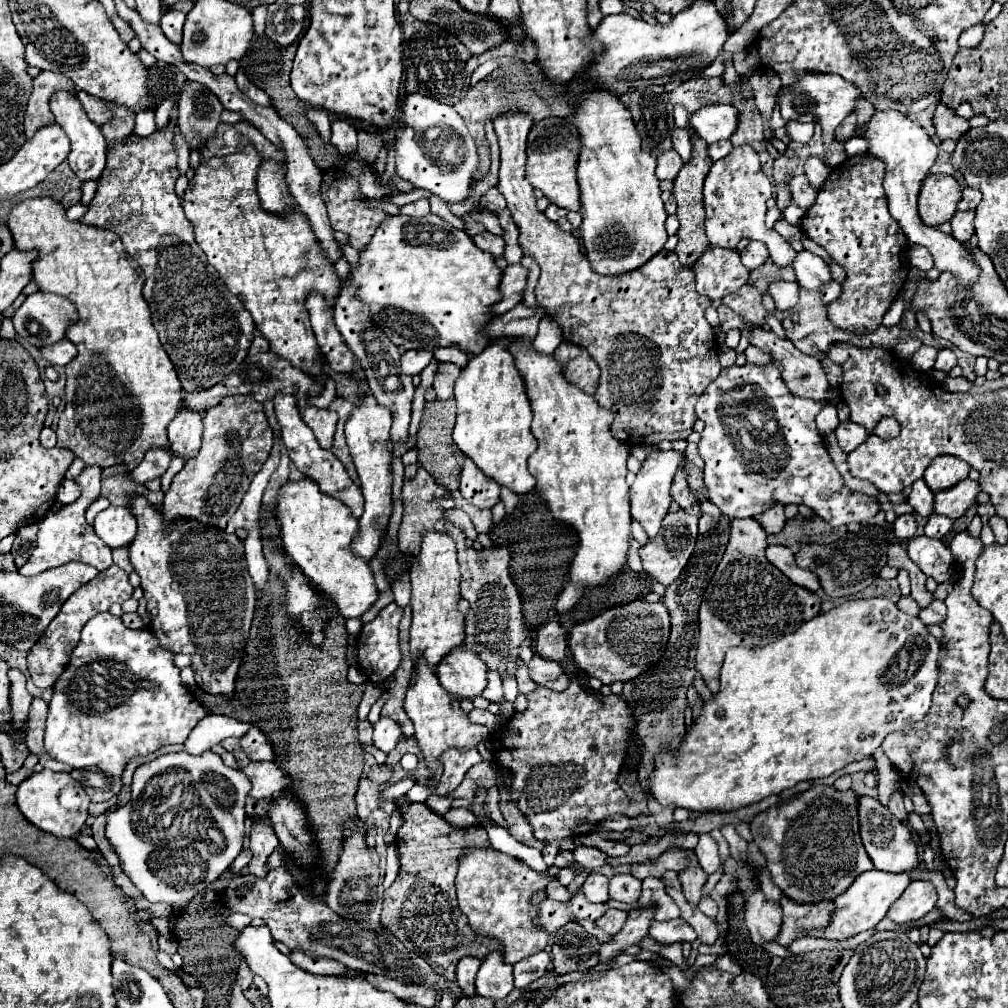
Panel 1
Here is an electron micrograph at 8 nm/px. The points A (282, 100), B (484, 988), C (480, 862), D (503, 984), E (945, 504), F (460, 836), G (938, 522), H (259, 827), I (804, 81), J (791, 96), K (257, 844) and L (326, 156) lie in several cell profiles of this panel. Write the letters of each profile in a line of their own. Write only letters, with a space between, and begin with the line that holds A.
A L
B D
C
E
F
G
H K
I J

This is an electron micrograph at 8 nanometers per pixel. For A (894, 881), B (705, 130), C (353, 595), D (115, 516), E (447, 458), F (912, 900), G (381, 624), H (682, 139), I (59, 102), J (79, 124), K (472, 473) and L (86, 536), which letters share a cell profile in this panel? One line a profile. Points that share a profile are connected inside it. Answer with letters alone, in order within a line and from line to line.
A
B
C
D
E
F
G
H
I J
K
L

